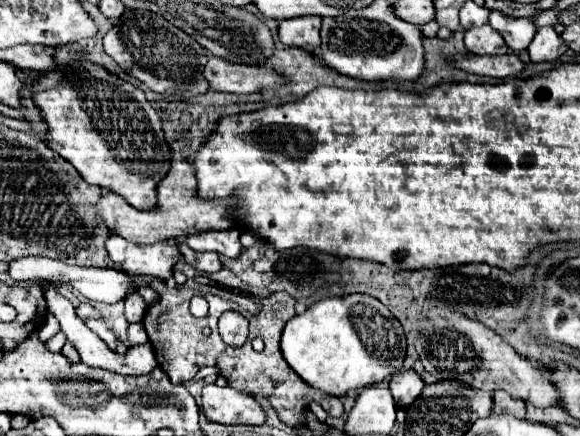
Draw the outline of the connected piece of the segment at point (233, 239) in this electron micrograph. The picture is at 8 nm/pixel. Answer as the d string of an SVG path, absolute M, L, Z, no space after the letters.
M232 227L226 231L202 231L186 237L186 243L194 251L214 251L224 257L238 257L242 253L242 245L238 241L240 229Z

